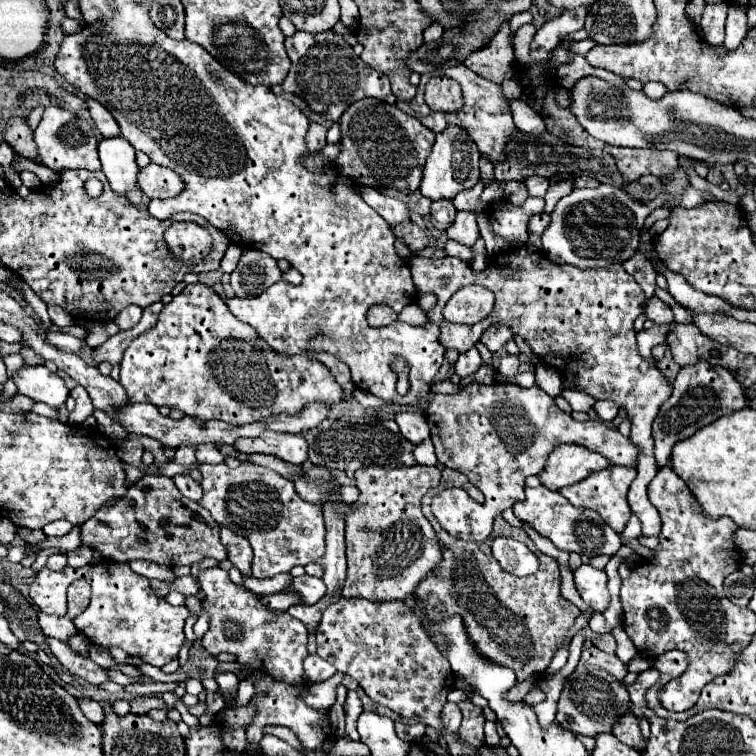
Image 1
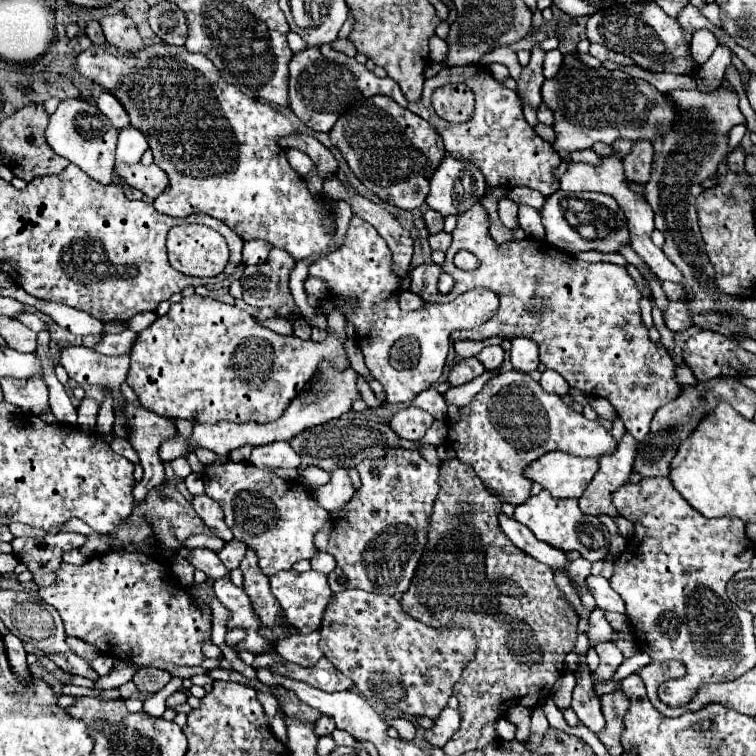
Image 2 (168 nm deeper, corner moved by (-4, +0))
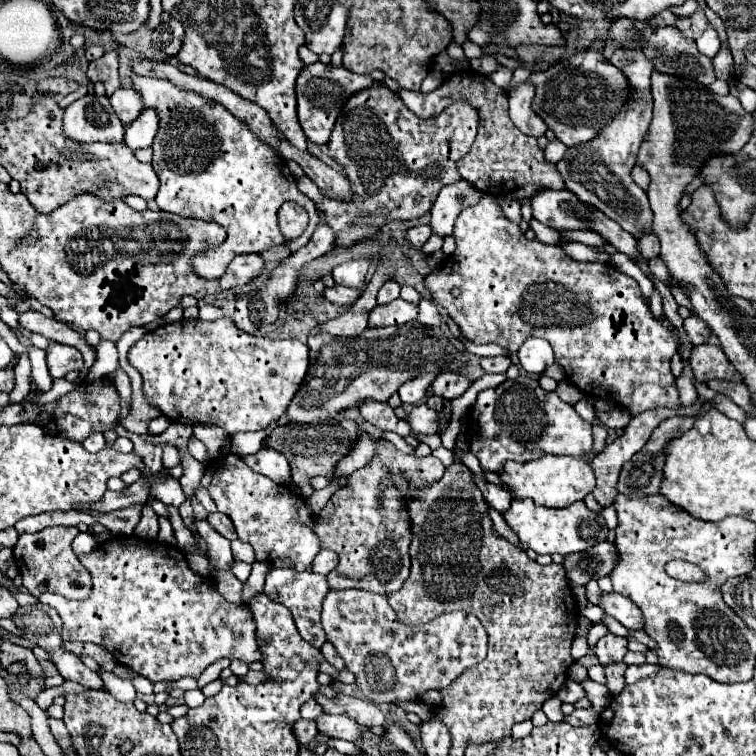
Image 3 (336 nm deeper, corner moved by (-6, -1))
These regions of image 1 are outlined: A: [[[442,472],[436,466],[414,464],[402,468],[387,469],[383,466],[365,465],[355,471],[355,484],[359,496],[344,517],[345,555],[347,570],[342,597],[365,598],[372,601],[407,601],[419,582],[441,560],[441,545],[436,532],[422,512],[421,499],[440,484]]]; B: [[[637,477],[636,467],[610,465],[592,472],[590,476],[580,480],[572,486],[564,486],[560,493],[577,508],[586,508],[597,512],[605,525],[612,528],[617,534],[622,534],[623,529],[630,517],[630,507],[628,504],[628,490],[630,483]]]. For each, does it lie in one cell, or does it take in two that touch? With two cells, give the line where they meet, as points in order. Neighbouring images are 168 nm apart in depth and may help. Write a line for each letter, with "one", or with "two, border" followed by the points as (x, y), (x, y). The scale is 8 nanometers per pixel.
A: one
B: one

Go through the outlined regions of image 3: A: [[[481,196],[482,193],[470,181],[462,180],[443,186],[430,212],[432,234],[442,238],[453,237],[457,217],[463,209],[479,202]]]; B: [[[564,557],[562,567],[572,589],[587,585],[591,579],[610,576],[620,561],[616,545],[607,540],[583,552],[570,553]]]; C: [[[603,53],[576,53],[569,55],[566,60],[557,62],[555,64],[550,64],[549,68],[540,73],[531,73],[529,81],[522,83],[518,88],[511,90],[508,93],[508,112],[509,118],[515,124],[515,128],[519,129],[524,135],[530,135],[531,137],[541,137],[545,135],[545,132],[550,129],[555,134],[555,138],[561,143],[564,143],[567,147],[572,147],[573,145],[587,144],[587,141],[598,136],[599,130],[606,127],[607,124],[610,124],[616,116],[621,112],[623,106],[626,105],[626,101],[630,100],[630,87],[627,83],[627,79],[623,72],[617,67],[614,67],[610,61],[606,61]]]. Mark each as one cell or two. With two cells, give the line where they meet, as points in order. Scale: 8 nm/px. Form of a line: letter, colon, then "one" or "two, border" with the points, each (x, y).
A: one
B: one
C: two, border (529, 81), (534, 88), (531, 107), (548, 128)

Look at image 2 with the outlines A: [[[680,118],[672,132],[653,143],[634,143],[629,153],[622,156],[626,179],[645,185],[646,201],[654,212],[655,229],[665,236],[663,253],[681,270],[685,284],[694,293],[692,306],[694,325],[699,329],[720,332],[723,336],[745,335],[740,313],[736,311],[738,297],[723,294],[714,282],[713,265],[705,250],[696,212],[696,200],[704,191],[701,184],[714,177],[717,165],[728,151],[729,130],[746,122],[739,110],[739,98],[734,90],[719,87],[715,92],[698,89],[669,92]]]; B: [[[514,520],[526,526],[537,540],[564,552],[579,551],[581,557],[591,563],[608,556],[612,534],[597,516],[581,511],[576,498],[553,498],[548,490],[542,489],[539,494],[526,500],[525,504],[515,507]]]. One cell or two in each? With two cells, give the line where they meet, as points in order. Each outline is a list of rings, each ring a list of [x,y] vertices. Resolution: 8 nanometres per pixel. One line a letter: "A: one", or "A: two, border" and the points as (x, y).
A: two, border (652, 143), (653, 157), (650, 176), (645, 184)
B: one

